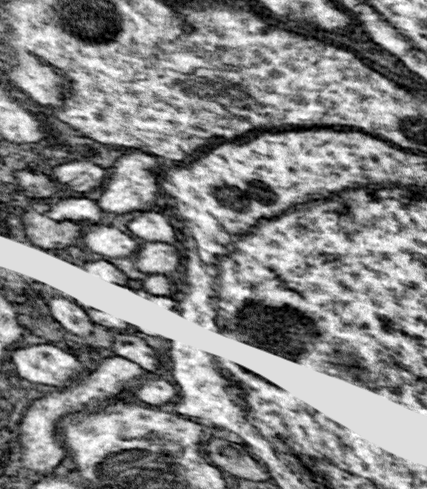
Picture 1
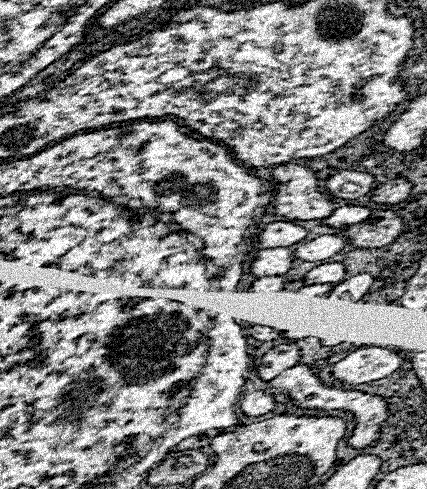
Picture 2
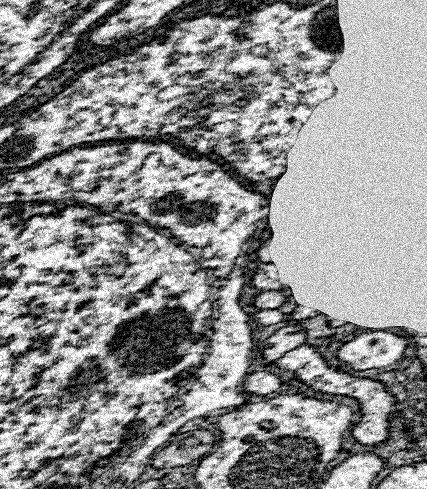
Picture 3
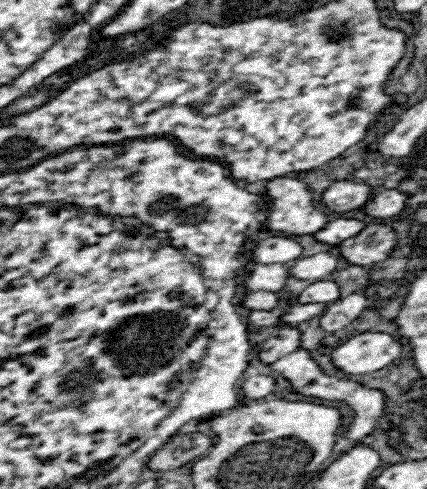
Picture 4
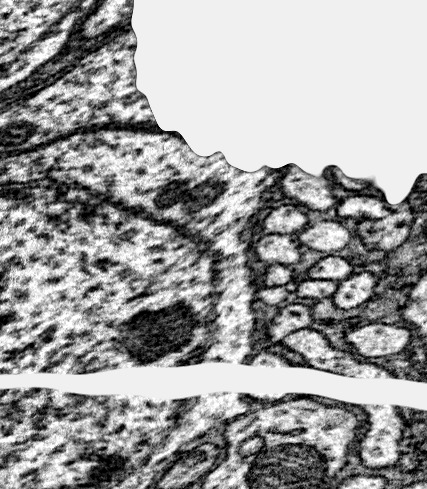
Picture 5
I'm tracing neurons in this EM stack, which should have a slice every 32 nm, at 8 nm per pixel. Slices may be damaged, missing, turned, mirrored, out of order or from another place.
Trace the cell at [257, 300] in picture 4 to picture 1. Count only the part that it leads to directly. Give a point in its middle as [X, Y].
[158, 286]

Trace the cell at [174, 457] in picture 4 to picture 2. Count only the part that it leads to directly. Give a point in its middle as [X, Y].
[183, 466]

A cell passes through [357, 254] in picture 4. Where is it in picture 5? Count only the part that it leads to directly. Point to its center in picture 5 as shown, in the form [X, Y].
[390, 234]

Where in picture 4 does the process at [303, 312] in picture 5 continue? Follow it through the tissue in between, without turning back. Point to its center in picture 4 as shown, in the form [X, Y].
[283, 342]

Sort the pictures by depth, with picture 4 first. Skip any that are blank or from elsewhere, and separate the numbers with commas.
4, 2, 3, 1, 5

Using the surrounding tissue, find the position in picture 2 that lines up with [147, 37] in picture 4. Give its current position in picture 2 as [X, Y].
[150, 21]

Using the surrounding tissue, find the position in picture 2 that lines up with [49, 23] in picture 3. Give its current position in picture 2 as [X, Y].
[51, 12]

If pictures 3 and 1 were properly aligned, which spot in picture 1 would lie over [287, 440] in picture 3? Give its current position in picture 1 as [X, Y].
[134, 453]

